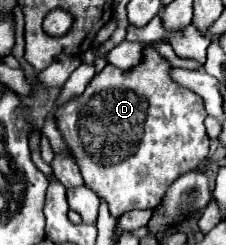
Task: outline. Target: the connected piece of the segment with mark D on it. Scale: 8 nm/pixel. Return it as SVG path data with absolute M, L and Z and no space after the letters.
M146 44L144 60L140 60L136 68L120 70L112 64L106 64L106 68L90 80L80 96L68 100L54 112L56 128L70 148L86 180L86 186L92 188L98 198L108 202L114 218L134 208L154 210L176 176L188 170L196 170L208 156L210 138L204 128L204 120L208 116L204 102L200 96L196 96L196 92L172 80L172 68L174 66L164 56L160 56L152 44Z

